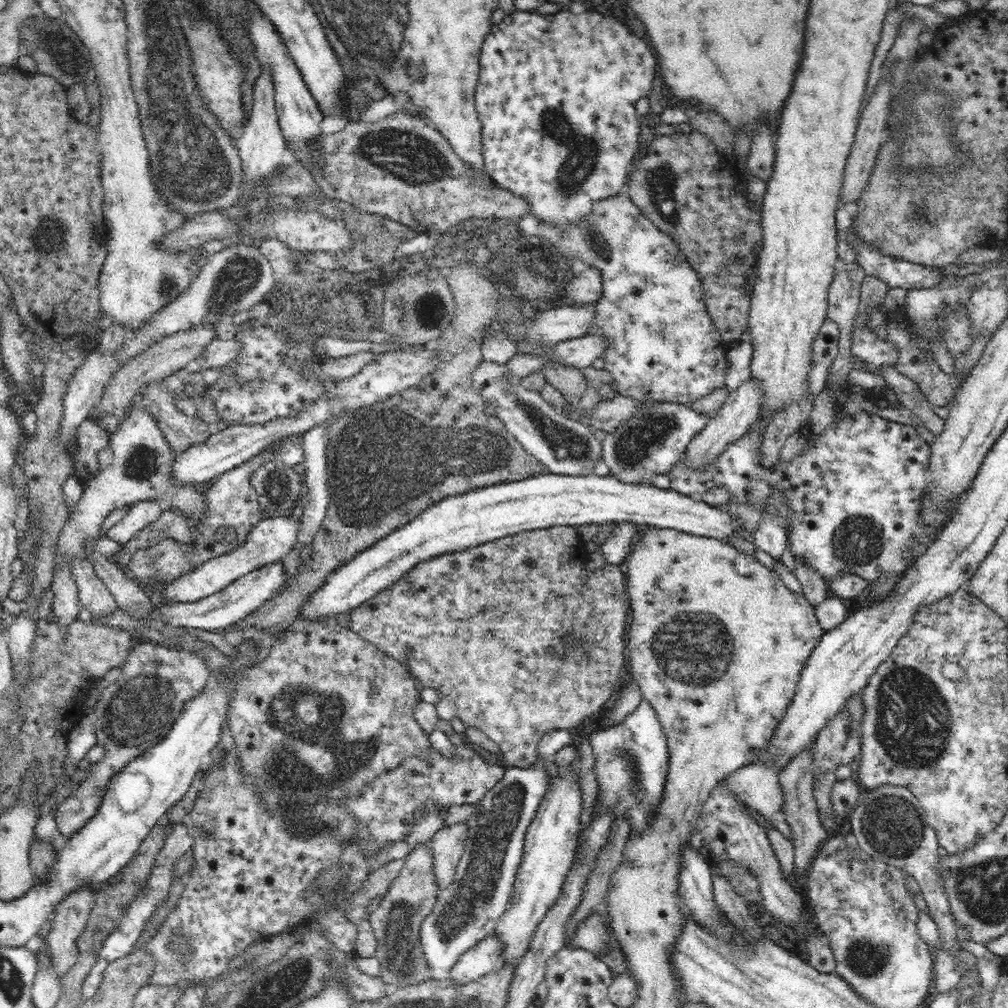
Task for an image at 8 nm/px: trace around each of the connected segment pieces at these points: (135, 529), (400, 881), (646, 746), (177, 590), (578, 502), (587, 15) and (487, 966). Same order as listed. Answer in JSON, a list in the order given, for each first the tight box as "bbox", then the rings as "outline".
[{"bbox":[104,502,164,546],"outline":[[[138,502],[138,504],[130,506],[128,514],[118,524],[108,528],[104,536],[112,538],[124,546],[130,538],[134,538],[140,530],[144,530],[146,526],[156,522],[162,514],[164,514],[164,506],[160,502]]]},{"bbox":[370,842,440,984],"outline":[[[420,842],[406,858],[400,870],[400,876],[392,882],[388,894],[378,904],[378,908],[370,914],[370,924],[376,934],[376,958],[380,960],[380,978],[388,984],[418,984],[432,978],[428,962],[422,954],[420,942],[420,926],[434,912],[434,904],[440,896],[440,886],[434,874],[434,850],[428,842]]]},{"bbox":[590,700,670,834],"outline":[[[642,700],[638,710],[620,726],[604,726],[598,732],[592,730],[590,744],[598,758],[596,774],[602,802],[606,802],[608,808],[616,810],[614,820],[618,816],[630,816],[630,834],[642,832],[646,828],[646,822],[654,814],[656,806],[660,804],[670,766],[668,740],[656,710],[648,700]]]},{"bbox":[154,516,302,602],"outline":[[[278,516],[278,518],[264,518],[258,526],[252,528],[250,532],[250,540],[246,546],[236,548],[230,554],[222,554],[218,558],[212,558],[208,562],[204,562],[200,568],[194,568],[194,572],[180,576],[178,582],[174,582],[168,590],[166,596],[160,594],[164,588],[162,586],[154,586],[154,590],[158,590],[158,594],[154,594],[158,600],[166,600],[166,602],[198,602],[206,596],[212,596],[216,592],[222,592],[228,584],[234,584],[234,580],[238,580],[240,576],[246,576],[248,572],[254,572],[266,564],[274,564],[278,560],[284,560],[284,556],[294,548],[294,544],[298,542],[298,530],[302,526],[302,518],[294,518],[294,516]]]},{"bbox":[302,472,754,622],"outline":[[[550,472],[510,482],[496,484],[490,488],[480,488],[462,496],[448,496],[436,506],[416,516],[410,524],[394,530],[390,536],[382,538],[378,544],[360,552],[354,560],[346,562],[338,572],[332,572],[318,592],[306,600],[302,608],[304,622],[340,616],[350,612],[376,596],[378,592],[394,586],[402,580],[422,560],[442,556],[448,552],[462,552],[466,548],[476,548],[512,536],[518,532],[546,530],[558,526],[580,526],[580,524],[606,524],[606,522],[632,522],[644,528],[678,530],[690,536],[716,538],[728,544],[730,538],[742,536],[754,540],[752,534],[746,536],[742,522],[726,512],[726,508],[716,508],[704,500],[692,500],[690,496],[676,490],[662,490],[652,484],[624,484],[612,476],[556,476]]]},{"bbox":[476,8,656,232],"outline":[[[568,8],[566,12],[558,14],[540,14],[536,12],[524,12],[524,10],[510,10],[506,18],[500,24],[494,24],[490,32],[486,34],[486,40],[482,44],[480,52],[480,78],[476,86],[476,116],[482,124],[482,154],[484,154],[484,170],[494,180],[498,188],[504,188],[506,192],[516,194],[518,198],[524,198],[530,202],[530,214],[538,218],[544,226],[556,226],[560,232],[564,232],[568,226],[578,226],[582,220],[590,218],[594,212],[594,206],[606,198],[612,198],[620,194],[624,188],[624,182],[628,182],[628,176],[632,172],[632,158],[638,150],[638,138],[640,138],[640,114],[636,112],[636,102],[640,98],[648,98],[652,92],[654,72],[656,72],[656,56],[652,50],[640,40],[632,30],[608,16],[600,14],[598,10],[586,10],[578,16],[574,16]]]},{"bbox":[450,932,504,984],"outline":[[[492,932],[464,956],[460,956],[454,970],[450,970],[450,978],[458,984],[468,984],[472,980],[480,980],[490,972],[500,970],[504,966],[504,950],[504,942],[496,932]]]}]

